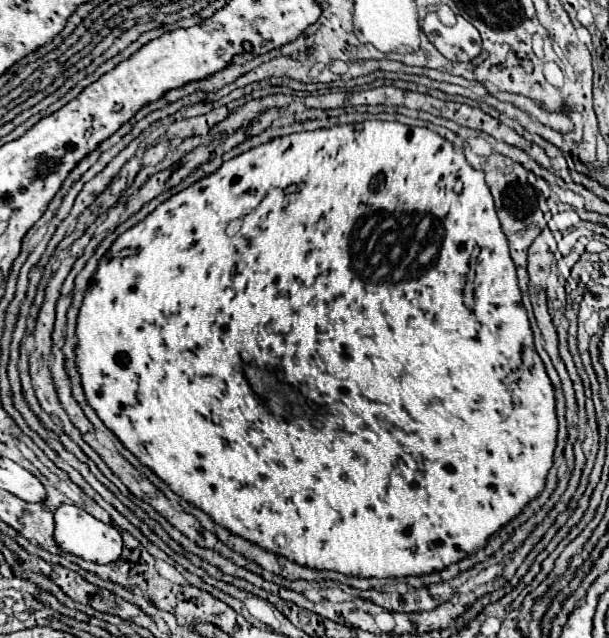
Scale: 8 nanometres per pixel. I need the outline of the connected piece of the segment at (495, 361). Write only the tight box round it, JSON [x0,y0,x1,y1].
[75,121,559,579]

